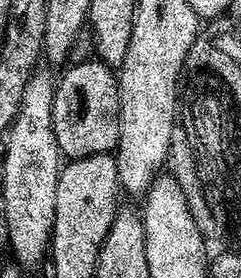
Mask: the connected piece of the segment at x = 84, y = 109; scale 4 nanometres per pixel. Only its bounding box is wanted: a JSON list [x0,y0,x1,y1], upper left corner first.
[51,60,119,159]

